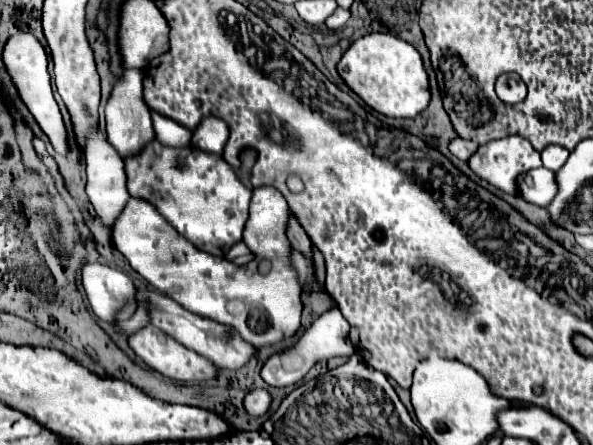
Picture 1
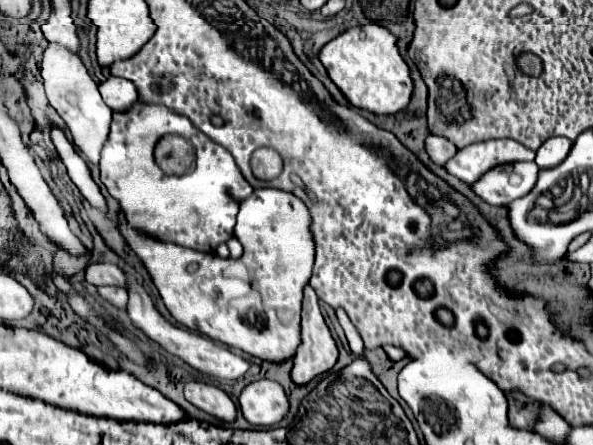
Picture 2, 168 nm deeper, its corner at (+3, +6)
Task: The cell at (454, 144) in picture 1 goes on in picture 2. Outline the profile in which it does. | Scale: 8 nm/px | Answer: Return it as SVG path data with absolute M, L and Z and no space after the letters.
M429 135L425 139L425 151L429 155L429 159L437 165L443 165L451 155L455 155L457 147L449 141L449 139L443 139L443 137L435 137L435 135Z

